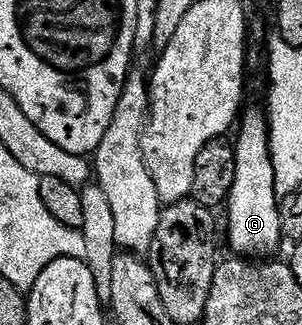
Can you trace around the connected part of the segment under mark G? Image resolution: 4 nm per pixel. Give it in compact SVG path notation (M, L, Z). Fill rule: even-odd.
M246 110L240 116L236 128L237 139L233 143L235 153L235 181L231 185L231 193L227 200L229 207L229 247L234 256L244 257L250 261L265 261L280 249L283 244L281 234L281 208L279 196L275 189L275 167L271 161L271 145L269 144L269 116L264 110Z

